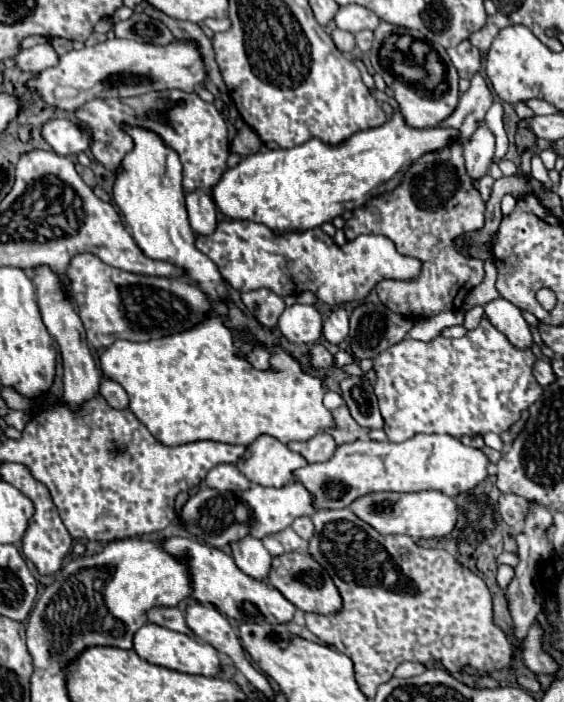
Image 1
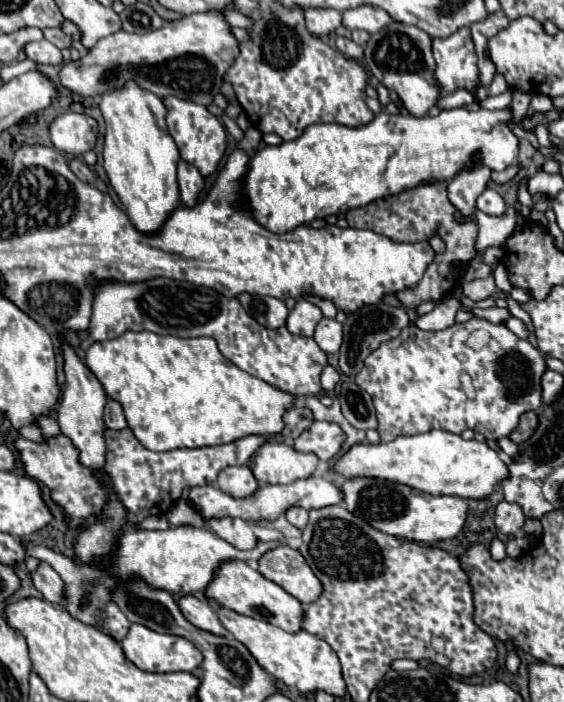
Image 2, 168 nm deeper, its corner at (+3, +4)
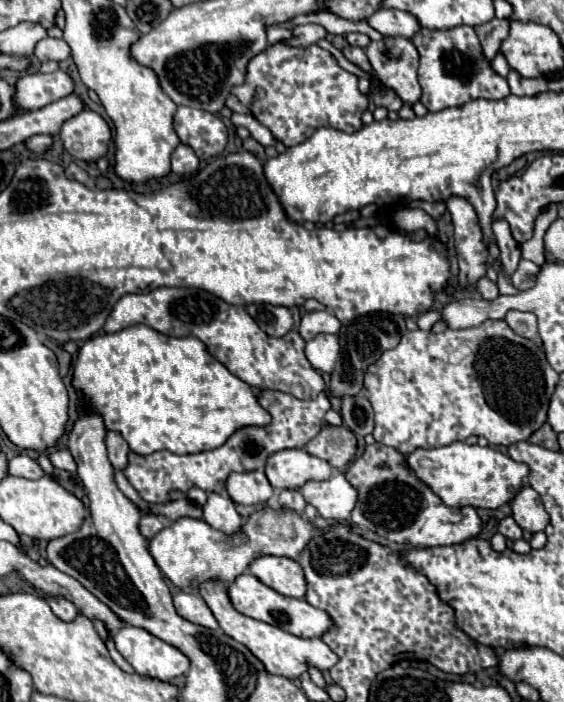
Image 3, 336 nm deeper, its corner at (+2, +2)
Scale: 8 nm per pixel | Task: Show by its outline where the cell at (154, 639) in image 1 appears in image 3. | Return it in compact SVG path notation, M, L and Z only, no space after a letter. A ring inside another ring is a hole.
M126 625L114 633L118 653L142 677L170 681L188 671L188 657L140 627Z

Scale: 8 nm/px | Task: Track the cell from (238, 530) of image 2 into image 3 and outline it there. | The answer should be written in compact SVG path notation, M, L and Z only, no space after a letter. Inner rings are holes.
M208 493L208 499L206 499L206 505L202 507L202 511L204 511L202 519L210 527L214 527L222 533L236 533L236 529L240 529L240 525L242 525L242 519L236 513L234 501L230 497L222 497L218 493Z

